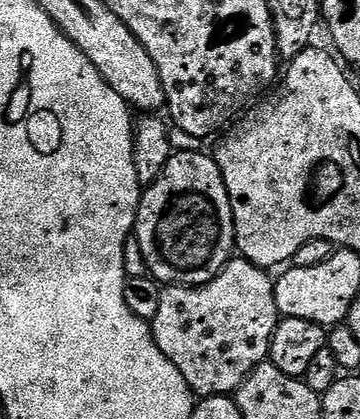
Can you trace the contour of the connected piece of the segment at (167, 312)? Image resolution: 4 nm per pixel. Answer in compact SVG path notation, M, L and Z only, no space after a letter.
M241 255L231 257L230 262L222 268L220 275L216 279L212 279L206 285L171 285L162 289L160 295L160 311L156 311L152 322L152 332L154 341L158 344L158 350L165 355L170 362L176 367L176 371L180 371L180 375L184 375L184 379L188 383L188 387L199 398L213 397L215 395L233 395L238 392L238 388L244 383L244 379L248 379L248 375L258 365L263 364L270 356L270 344L272 343L272 335L276 331L280 320L280 314L276 307L276 299L274 298L275 278L271 276L267 270L260 268L258 265L252 264Z

